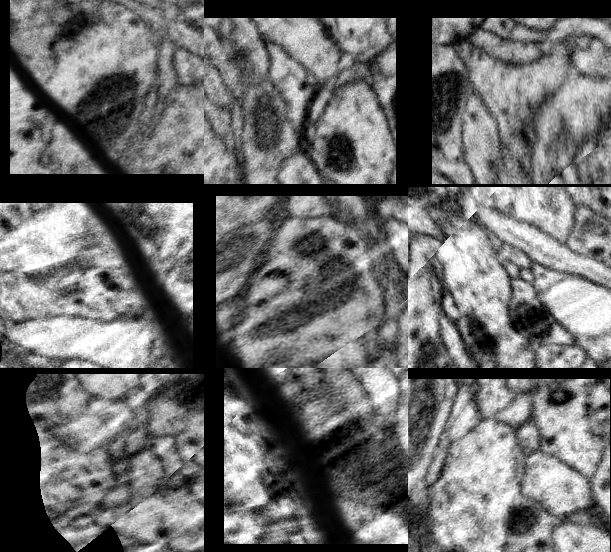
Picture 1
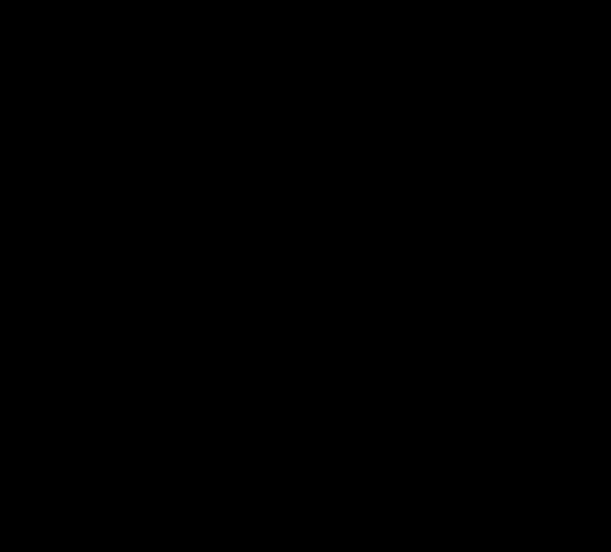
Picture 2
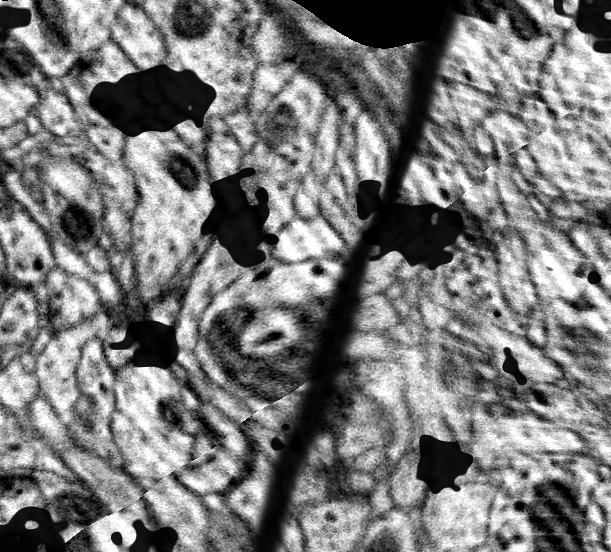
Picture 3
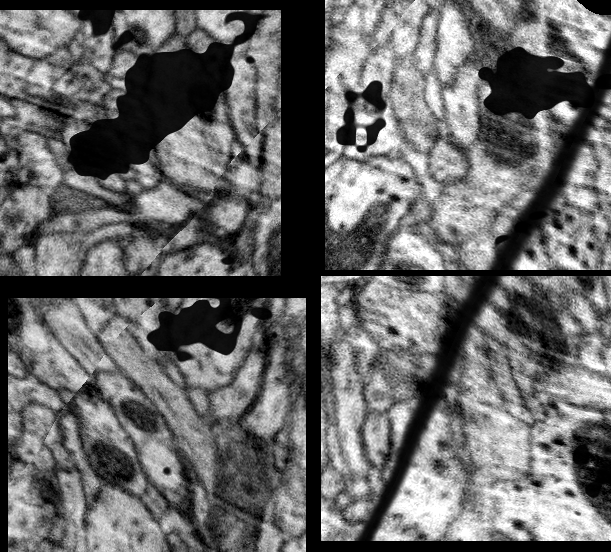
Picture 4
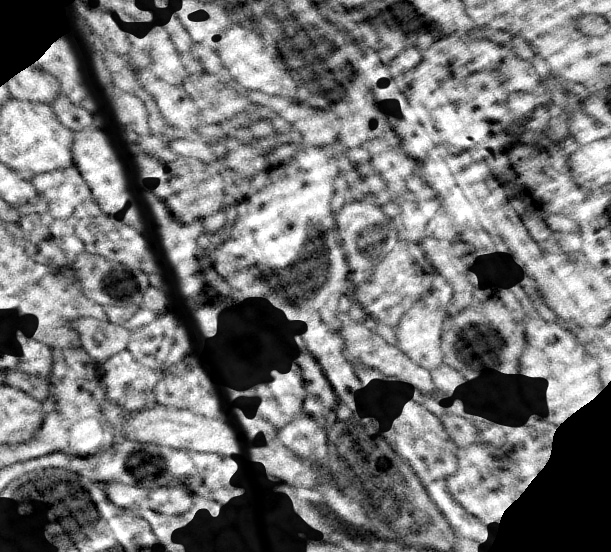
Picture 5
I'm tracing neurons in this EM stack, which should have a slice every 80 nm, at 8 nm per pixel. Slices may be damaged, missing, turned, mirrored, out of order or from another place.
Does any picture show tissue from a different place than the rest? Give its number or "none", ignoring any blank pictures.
none

